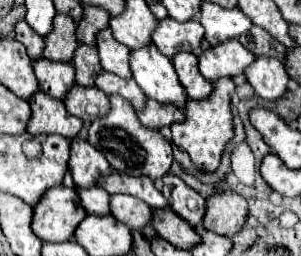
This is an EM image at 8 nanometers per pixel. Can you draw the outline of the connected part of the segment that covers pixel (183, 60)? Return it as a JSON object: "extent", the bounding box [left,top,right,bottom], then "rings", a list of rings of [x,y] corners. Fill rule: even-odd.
{"extent":[171,52,213,100],"rings":[[[181,52],[181,54],[175,54],[175,58],[171,58],[171,62],[173,62],[175,72],[177,72],[177,76],[179,76],[179,84],[183,86],[185,94],[187,94],[191,100],[203,100],[203,98],[207,98],[207,96],[211,94],[213,84],[207,82],[207,80],[199,74],[195,54]]]}

